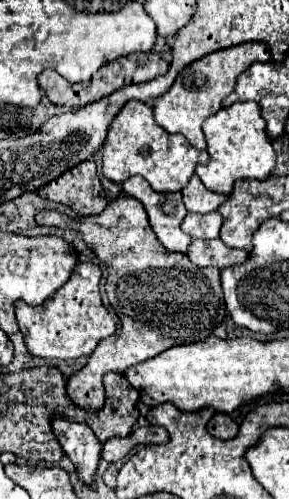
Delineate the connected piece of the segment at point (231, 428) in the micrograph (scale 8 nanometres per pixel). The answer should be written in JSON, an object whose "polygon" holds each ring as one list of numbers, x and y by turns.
{"polygon":[[217,412,217,414,211,418,211,422,207,424,207,430,209,430,213,436,221,438,221,440,229,440,229,438,237,436,239,426,237,426,237,422,235,422,229,414]]}

